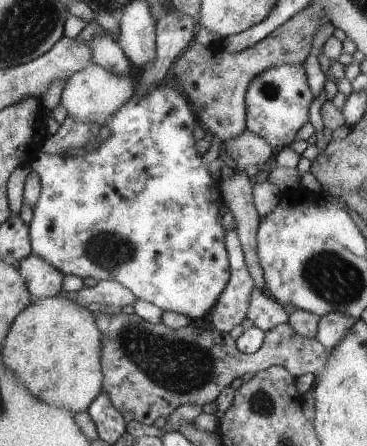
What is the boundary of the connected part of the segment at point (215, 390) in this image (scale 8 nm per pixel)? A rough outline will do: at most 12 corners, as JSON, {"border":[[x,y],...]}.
{"border":[[106,315],[100,367],[122,415],[151,426],[213,403],[245,372],[297,378],[330,355],[288,322],[253,354],[229,333]]}

